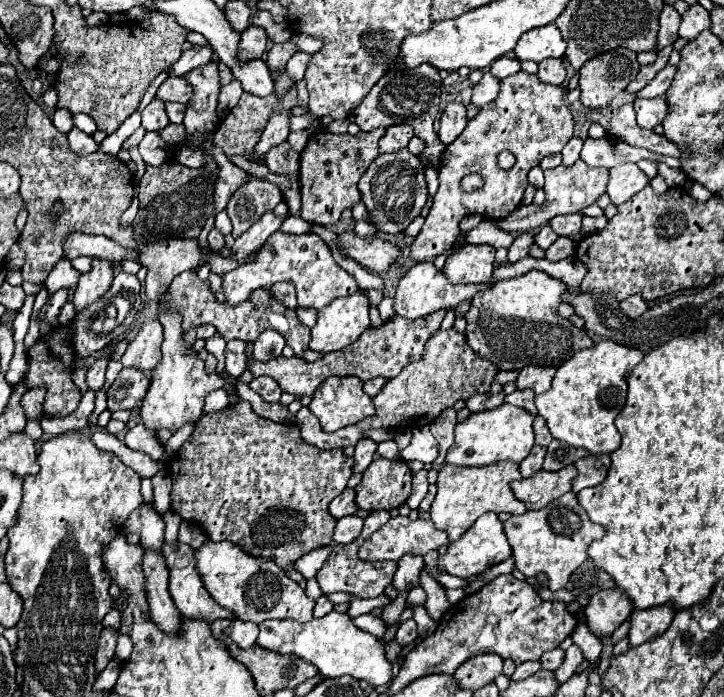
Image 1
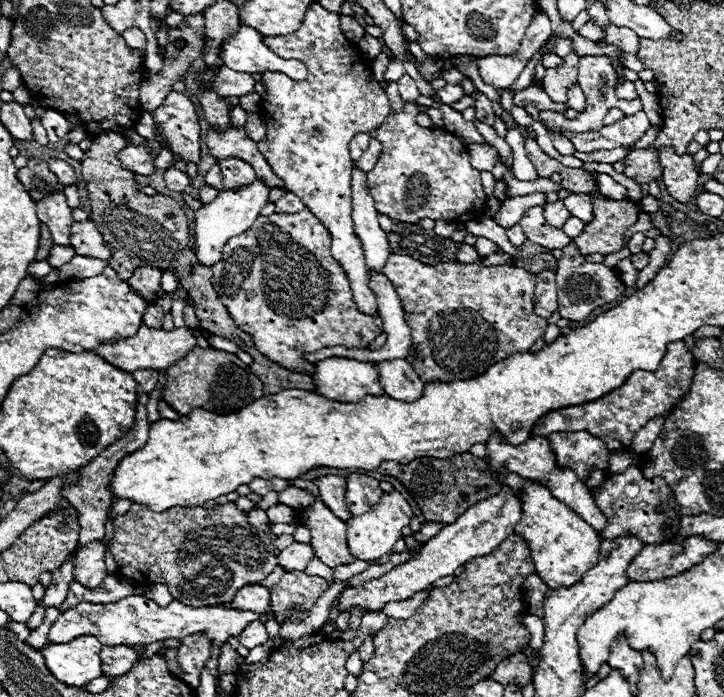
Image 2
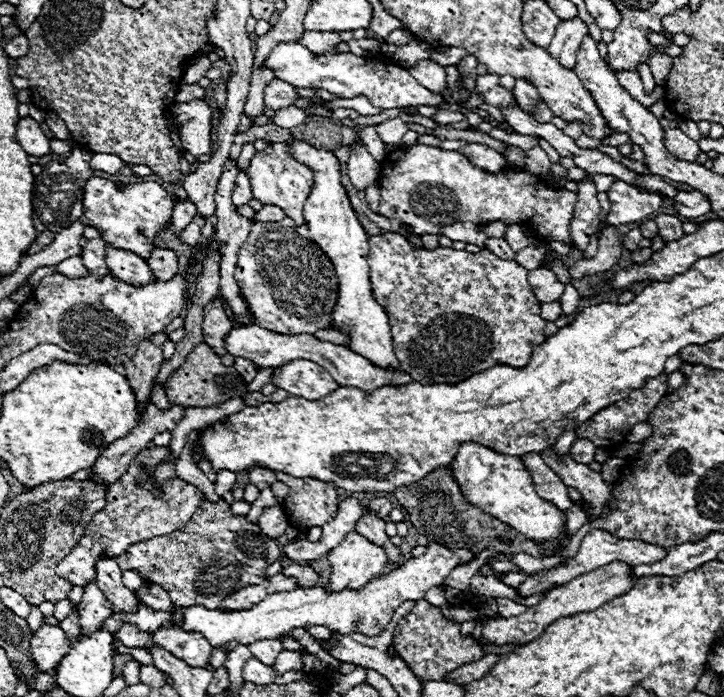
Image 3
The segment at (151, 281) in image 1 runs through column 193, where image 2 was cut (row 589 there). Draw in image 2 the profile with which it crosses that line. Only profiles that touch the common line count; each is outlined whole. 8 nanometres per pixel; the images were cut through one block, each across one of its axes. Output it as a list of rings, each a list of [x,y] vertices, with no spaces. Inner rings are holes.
[[[260,584],[242,586],[232,600],[232,608],[240,608],[240,610],[264,612],[268,606],[270,606],[270,590]]]

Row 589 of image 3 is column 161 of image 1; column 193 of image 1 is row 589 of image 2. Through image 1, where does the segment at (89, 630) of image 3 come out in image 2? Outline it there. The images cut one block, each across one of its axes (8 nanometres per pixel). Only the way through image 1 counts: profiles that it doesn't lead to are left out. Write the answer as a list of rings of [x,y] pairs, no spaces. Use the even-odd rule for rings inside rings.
[[[90,542],[88,546],[76,550],[74,578],[88,590],[96,590],[106,578],[104,548],[104,542]]]

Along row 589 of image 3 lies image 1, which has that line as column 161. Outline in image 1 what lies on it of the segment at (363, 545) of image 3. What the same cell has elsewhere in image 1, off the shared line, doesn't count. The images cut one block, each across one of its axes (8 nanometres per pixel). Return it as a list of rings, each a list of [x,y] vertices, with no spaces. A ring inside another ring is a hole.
[[[158,320],[146,322],[138,336],[130,342],[128,350],[122,356],[122,366],[124,368],[138,368],[142,372],[154,370],[160,360],[162,360],[162,324]]]

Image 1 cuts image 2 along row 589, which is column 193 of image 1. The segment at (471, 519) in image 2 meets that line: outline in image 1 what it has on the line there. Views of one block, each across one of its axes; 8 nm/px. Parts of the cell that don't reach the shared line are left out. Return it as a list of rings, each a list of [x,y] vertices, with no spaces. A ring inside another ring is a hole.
[[[160,306],[160,324],[164,326],[164,342],[162,342],[162,362],[152,372],[150,390],[142,404],[142,422],[150,432],[158,430],[170,430],[178,432],[188,422],[198,424],[202,416],[202,404],[204,396],[210,394],[216,388],[226,388],[228,384],[218,374],[208,374],[204,370],[204,364],[196,358],[194,348],[186,350],[182,330],[180,330],[180,316],[172,310],[166,310]]]

